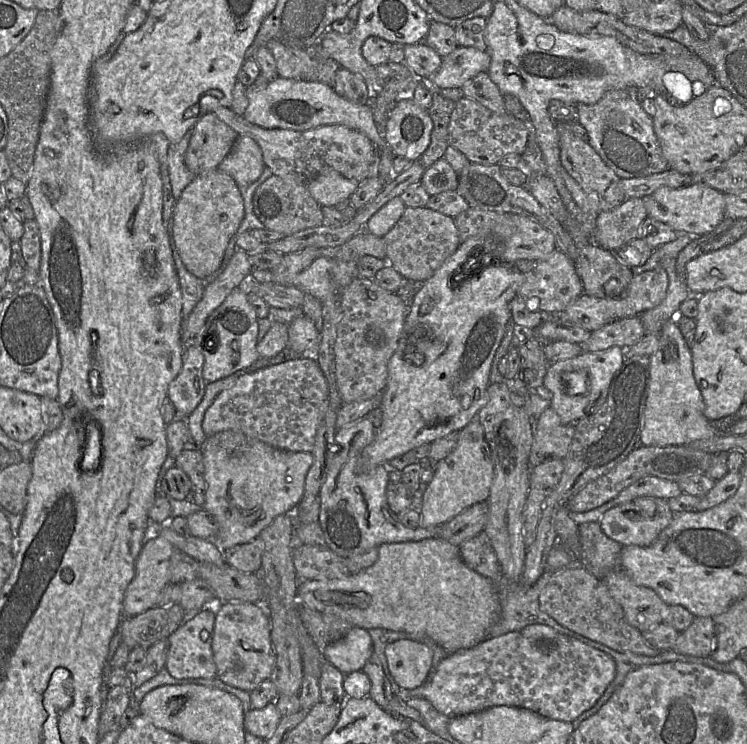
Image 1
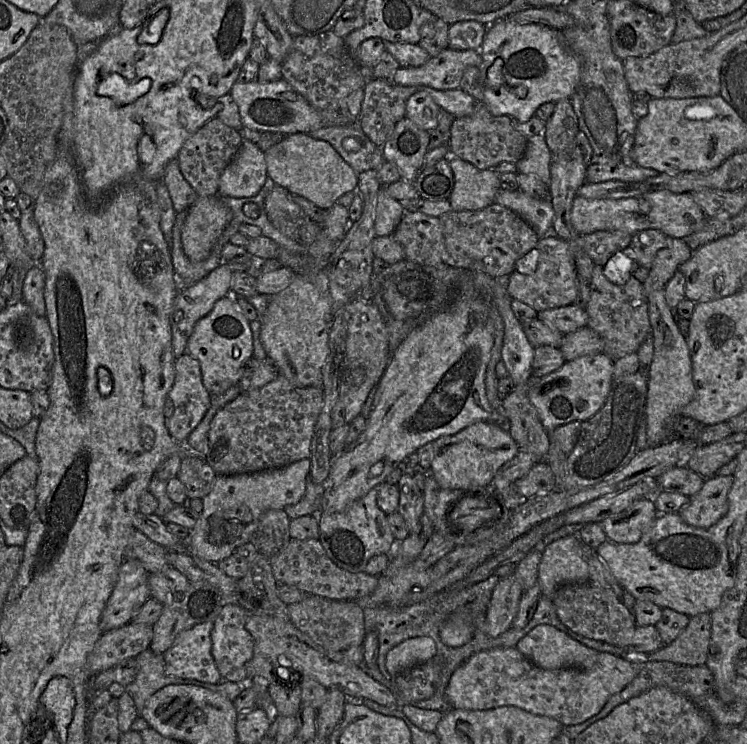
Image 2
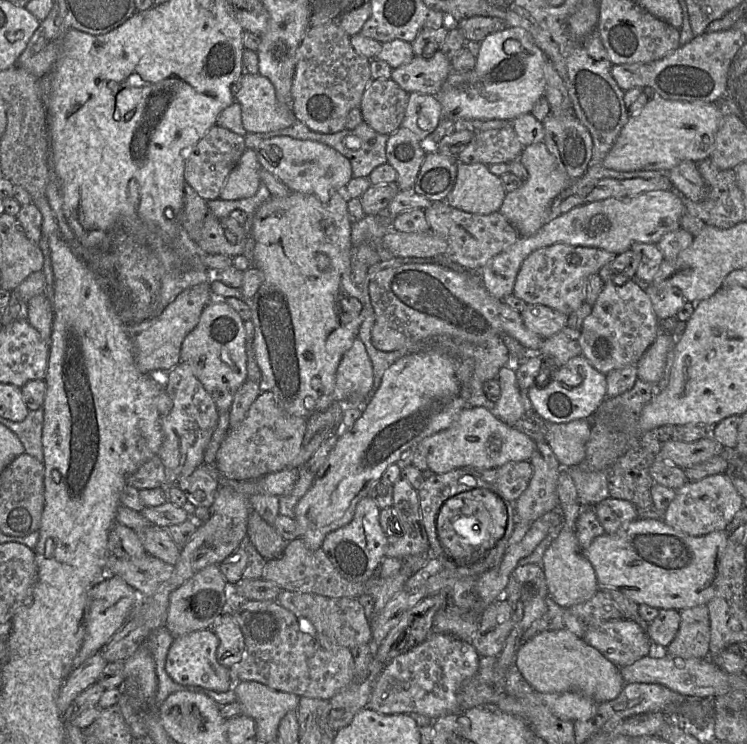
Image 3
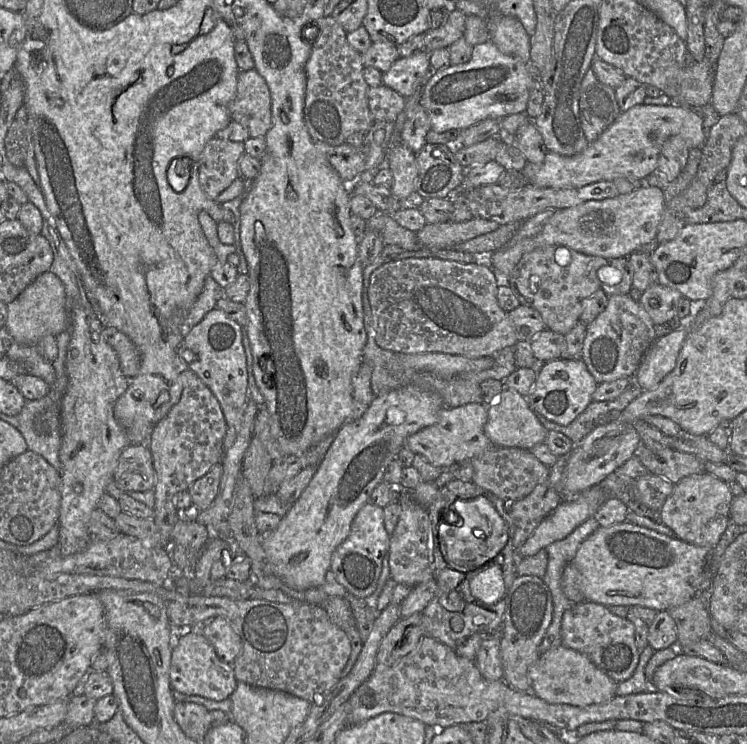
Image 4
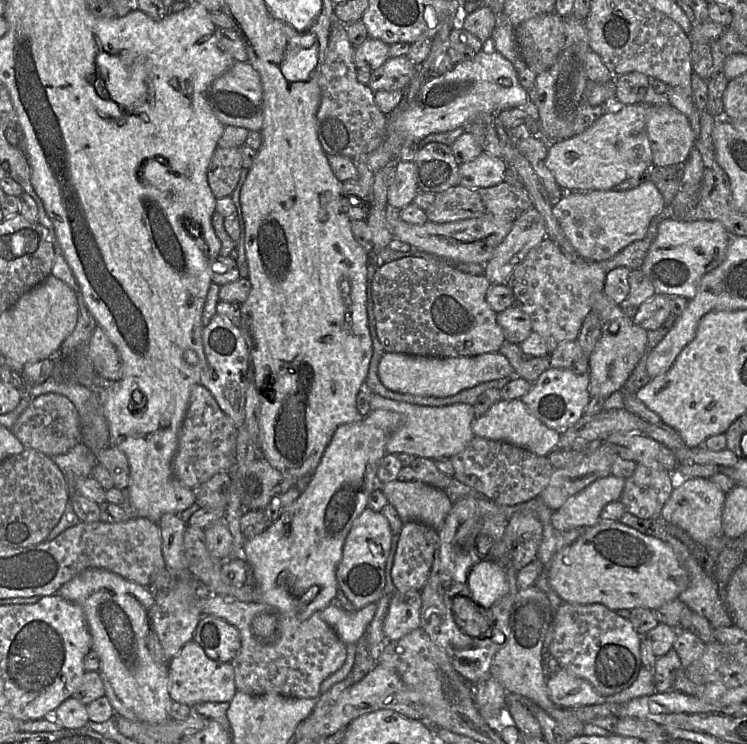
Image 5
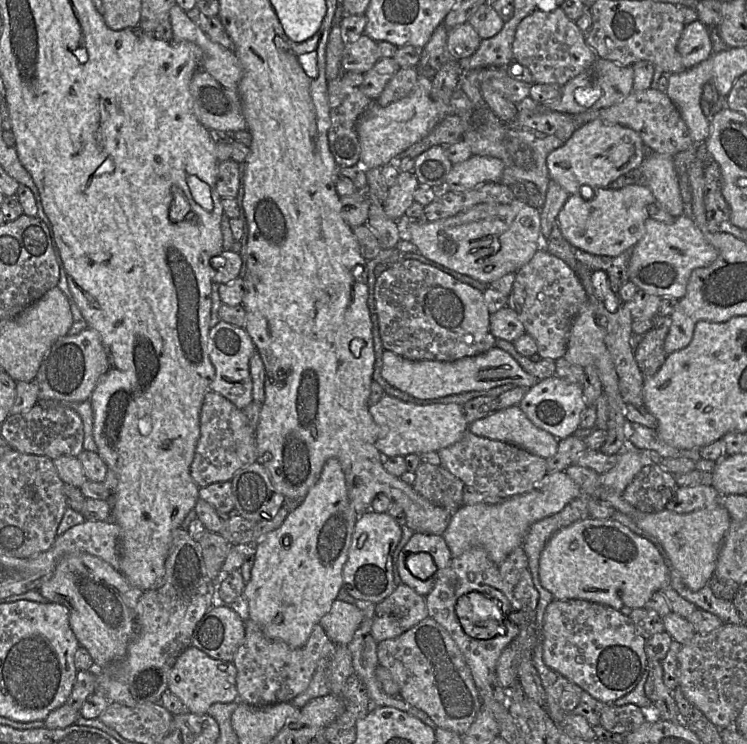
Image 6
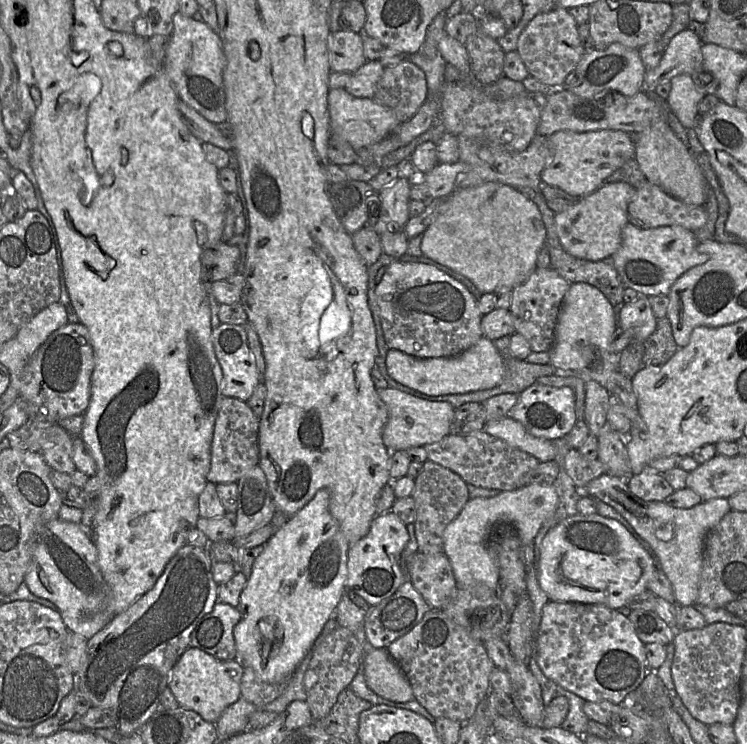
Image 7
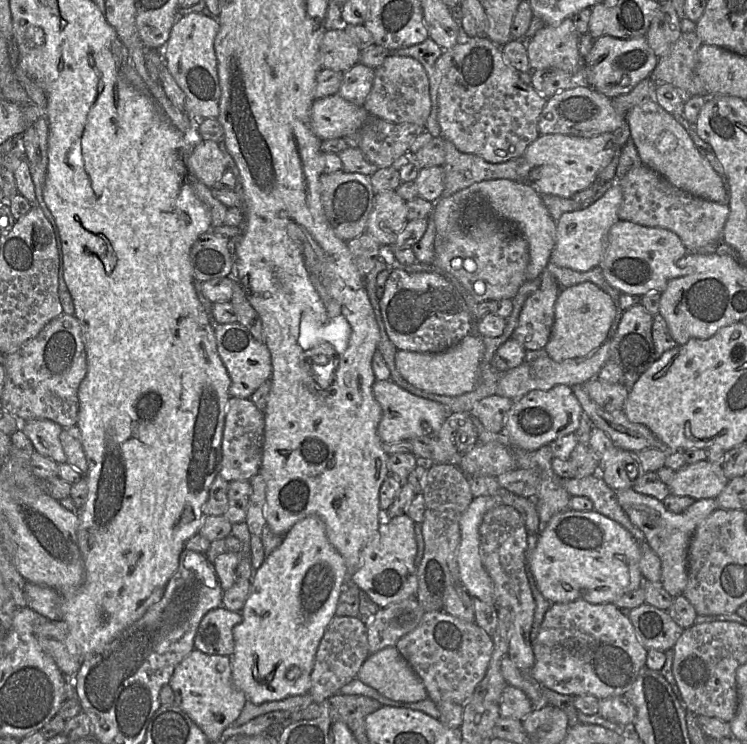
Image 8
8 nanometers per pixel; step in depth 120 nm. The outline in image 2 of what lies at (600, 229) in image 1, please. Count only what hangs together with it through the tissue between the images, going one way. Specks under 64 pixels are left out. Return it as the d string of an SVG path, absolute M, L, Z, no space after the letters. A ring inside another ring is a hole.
M596 231L576 238L576 245L582 248L595 264L605 265L617 251L631 246L632 234L624 231Z

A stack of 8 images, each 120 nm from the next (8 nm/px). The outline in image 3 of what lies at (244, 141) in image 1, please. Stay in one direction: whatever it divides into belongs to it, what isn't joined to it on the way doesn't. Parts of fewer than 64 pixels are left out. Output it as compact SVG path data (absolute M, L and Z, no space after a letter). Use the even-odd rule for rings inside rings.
M247 148L228 176L219 198L240 200L254 196L261 185L261 168L255 149Z

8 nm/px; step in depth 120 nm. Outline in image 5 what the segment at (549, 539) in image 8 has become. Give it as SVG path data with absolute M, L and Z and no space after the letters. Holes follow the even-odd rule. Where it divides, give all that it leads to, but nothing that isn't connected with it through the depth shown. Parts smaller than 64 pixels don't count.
M600 521L588 527L583 535L554 556L549 572L549 585L564 602L602 604L613 611L634 608L655 610L678 598L689 583L689 573L669 544L620 521Z

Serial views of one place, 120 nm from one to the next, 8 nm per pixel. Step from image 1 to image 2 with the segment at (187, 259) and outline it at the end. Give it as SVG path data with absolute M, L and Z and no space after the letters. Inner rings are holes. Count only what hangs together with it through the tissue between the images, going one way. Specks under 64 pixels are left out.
M219 195L198 197L188 208L181 234L187 258L191 262L205 260L231 219L232 211Z

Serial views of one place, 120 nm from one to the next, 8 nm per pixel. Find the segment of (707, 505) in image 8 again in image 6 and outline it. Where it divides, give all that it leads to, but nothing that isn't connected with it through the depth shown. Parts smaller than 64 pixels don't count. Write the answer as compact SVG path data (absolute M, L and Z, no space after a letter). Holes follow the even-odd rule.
M572 464L565 472L578 485L580 494L609 502L616 510L631 517L639 528L656 538L665 551L669 567L680 574L683 583L690 590L698 591L709 583L714 574L719 550L731 523L729 513L722 504L683 514L666 508L660 512L646 513L625 501L622 494L603 487L596 471Z

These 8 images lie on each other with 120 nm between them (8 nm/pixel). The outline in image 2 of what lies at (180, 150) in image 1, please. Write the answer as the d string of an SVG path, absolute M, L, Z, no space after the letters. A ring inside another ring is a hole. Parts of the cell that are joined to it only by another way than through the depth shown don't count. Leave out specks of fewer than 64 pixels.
M178 157L173 158L167 164L163 180L168 188L176 213L188 209L199 197L183 176Z

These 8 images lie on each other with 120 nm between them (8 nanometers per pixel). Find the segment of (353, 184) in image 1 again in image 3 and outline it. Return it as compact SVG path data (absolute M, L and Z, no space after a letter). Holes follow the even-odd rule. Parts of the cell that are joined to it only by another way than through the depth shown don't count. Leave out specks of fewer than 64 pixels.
M276 136L261 141L254 148L263 168L294 192L315 195L322 203L330 200L330 190L345 187L353 178L350 161L334 148L320 142Z

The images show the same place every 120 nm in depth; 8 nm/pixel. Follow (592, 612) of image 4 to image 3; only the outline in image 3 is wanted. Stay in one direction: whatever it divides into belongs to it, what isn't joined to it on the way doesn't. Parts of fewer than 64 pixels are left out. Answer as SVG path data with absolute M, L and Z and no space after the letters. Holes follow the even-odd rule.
M623 618L586 626L582 639L615 666L622 668L655 651L646 627Z

